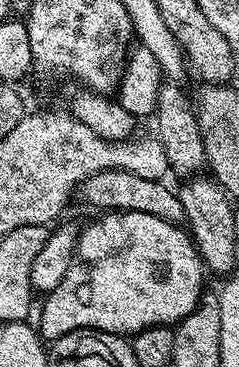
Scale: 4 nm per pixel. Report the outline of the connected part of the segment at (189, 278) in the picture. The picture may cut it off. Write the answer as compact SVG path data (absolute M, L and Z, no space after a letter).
M104 212L101 217L101 220L94 221L85 232L83 229L79 233L76 242L76 255L72 258L71 266L60 279L60 285L53 292L49 292L43 297L44 309L40 312L38 331L45 341L51 342L68 332L78 332L81 330L114 332L118 336L127 337L129 334L135 334L147 328L175 326L180 321L185 320L196 309L196 305L202 299L202 293L205 291L203 288L206 269L203 260L200 259L200 251L197 250L195 241L192 240L191 235L183 227L166 222L162 218L154 218L154 214L142 214L141 212Z

